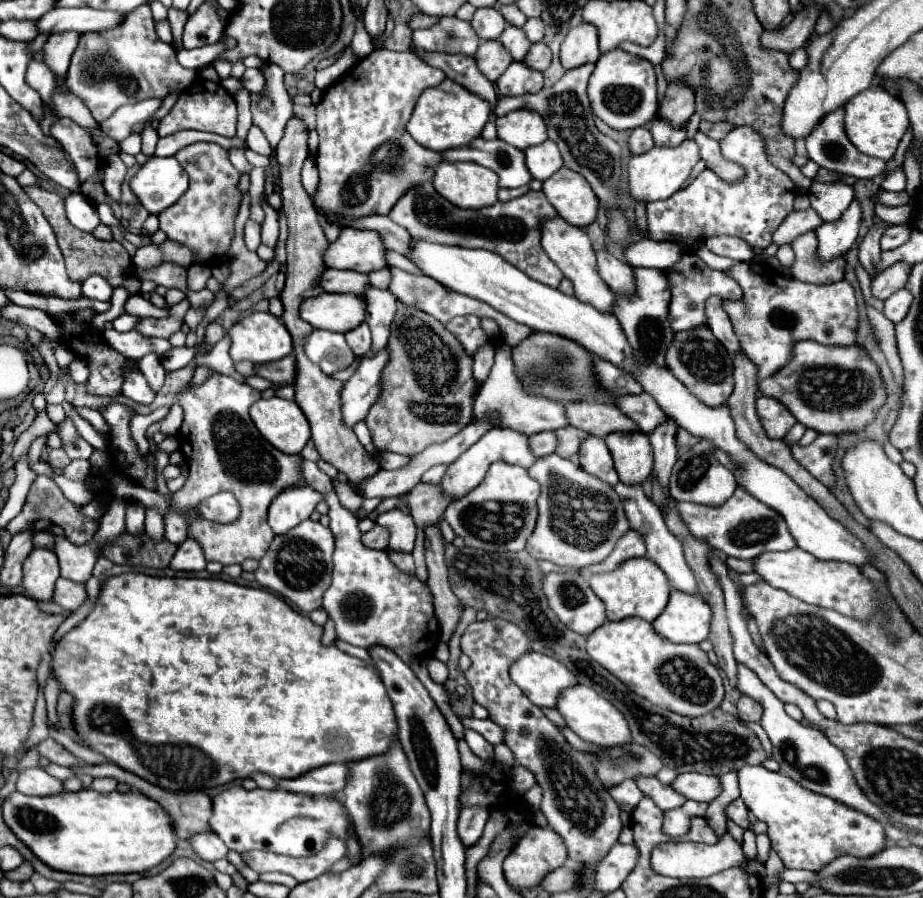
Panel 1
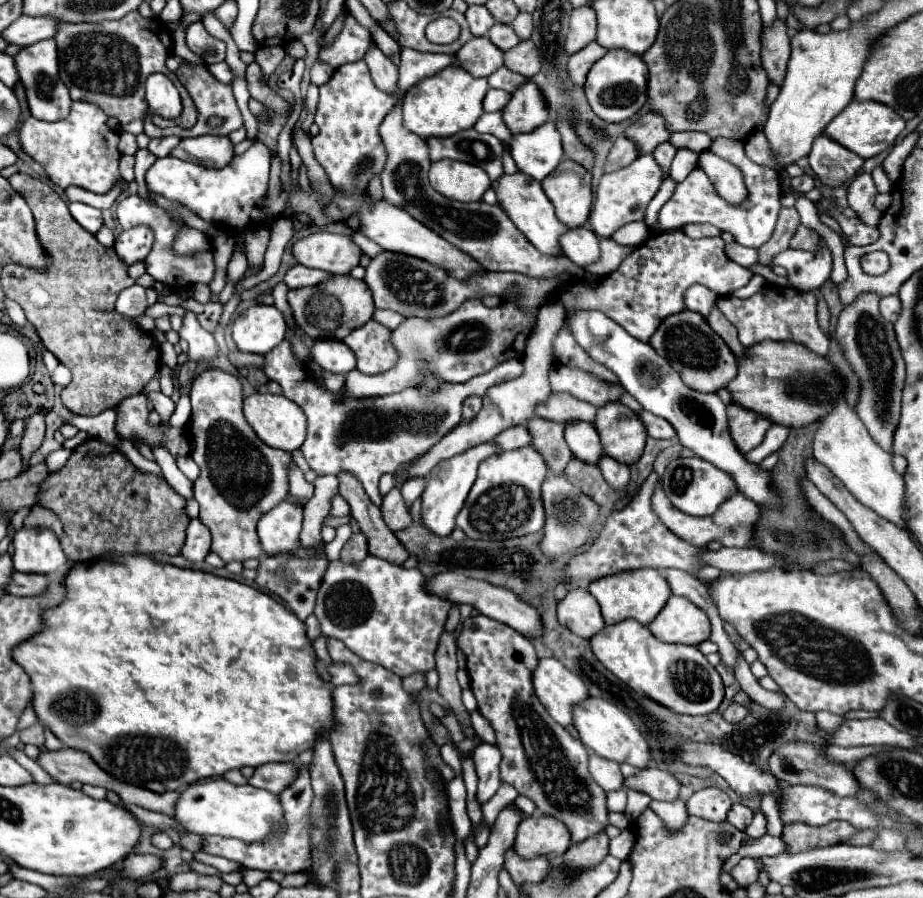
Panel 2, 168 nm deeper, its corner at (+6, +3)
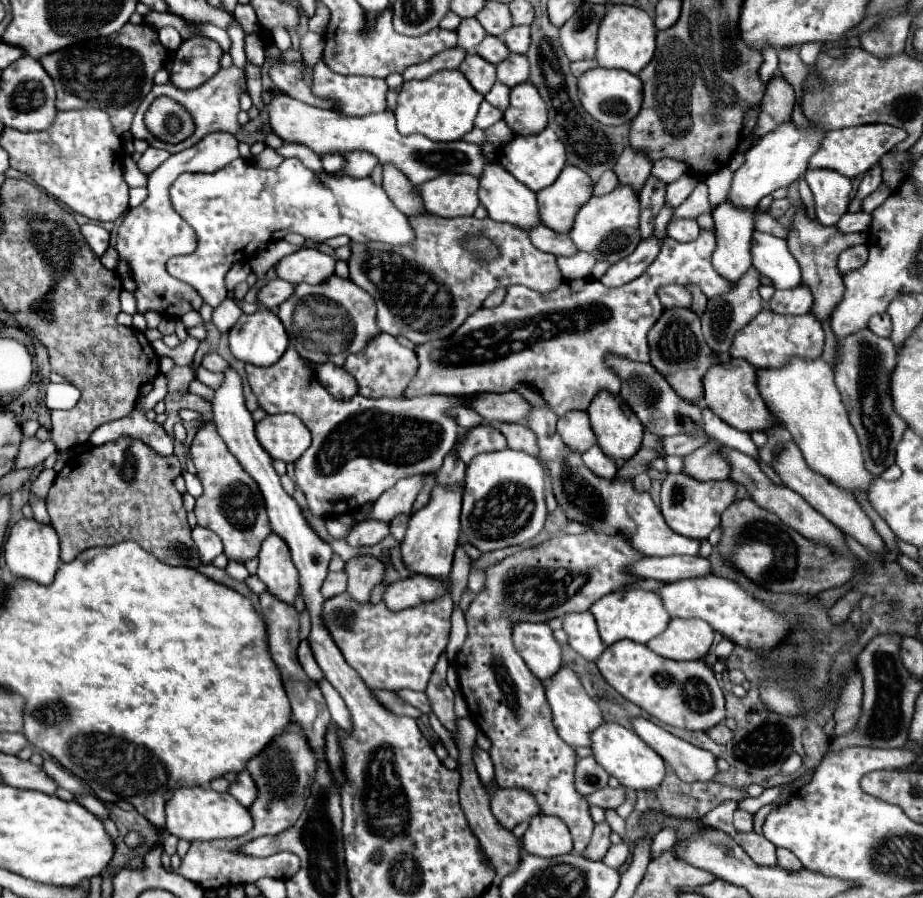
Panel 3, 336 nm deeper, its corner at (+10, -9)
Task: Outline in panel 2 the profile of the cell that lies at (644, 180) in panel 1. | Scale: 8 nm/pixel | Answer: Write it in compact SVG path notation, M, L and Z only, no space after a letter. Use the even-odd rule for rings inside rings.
M639 155L639 159L635 159L631 165L623 167L615 173L603 175L597 185L595 205L587 219L589 229L599 237L611 237L619 227L633 223L633 221L643 221L647 203L653 199L653 195L657 193L661 181L663 181L661 177L663 177L663 173L659 171L659 165L655 163L653 155Z

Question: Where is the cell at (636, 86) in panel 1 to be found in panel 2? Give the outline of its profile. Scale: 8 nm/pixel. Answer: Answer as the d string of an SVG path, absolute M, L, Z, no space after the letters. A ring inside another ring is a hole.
M609 51L587 73L585 95L589 99L591 109L601 119L607 119L609 123L625 121L631 115L635 115L647 101L647 65L641 57L631 55L627 51Z

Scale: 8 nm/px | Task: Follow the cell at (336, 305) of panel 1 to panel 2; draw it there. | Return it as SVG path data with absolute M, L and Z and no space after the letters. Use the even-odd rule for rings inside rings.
M335 275L315 287L291 289L287 293L287 301L291 305L295 323L303 329L305 335L309 335L313 339L343 341L343 337L347 333L351 333L353 329L359 329L375 313L371 289L367 287L365 281L353 279L351 275Z

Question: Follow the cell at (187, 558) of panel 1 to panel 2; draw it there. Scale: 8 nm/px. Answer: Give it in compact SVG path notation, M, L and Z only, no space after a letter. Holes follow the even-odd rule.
M191 519L187 527L187 541L181 549L181 555L189 561L203 561L209 551L211 551L211 531L199 519Z

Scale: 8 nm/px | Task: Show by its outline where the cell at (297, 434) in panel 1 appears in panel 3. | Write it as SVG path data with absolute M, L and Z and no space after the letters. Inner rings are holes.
M291 413L265 415L255 423L255 435L273 459L285 463L295 463L311 445L309 429Z

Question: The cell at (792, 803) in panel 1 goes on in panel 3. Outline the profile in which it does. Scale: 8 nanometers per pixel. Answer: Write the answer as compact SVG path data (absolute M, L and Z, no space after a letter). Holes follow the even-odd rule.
M633 719L633 731L649 745L653 747L667 765L673 767L677 777L687 783L695 781L713 781L719 773L717 769L717 757L705 749L699 749L659 725L647 721L647 719Z

